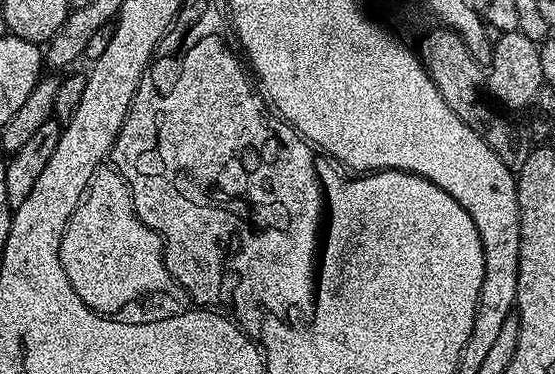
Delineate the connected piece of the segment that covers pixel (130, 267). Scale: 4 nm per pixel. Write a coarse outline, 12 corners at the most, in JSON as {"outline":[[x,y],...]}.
{"outline":[[94,172],[60,239],[72,291],[139,325],[192,301],[125,176]]}

